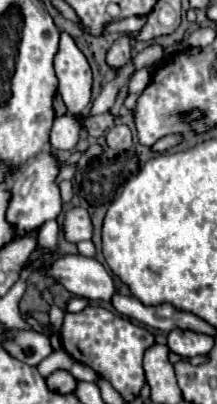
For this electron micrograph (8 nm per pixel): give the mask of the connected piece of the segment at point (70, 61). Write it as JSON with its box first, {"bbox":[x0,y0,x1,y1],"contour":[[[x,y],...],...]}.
{"bbox":[54,33,92,115],"contour":[[[68,33],[60,37],[60,51],[54,59],[58,75],[58,93],[62,95],[68,113],[80,115],[92,101],[92,71]]]}

